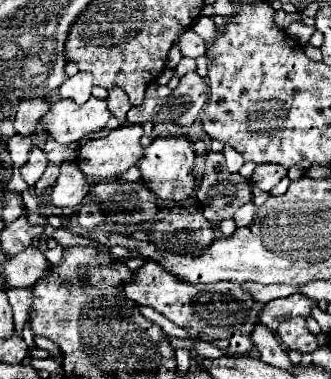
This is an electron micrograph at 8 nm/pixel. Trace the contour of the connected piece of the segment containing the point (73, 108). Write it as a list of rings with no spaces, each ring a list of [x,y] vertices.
[[[91,97],[85,105],[77,105],[69,99],[61,99],[43,117],[45,133],[59,143],[75,143],[83,137],[97,133],[111,119],[107,101]]]

